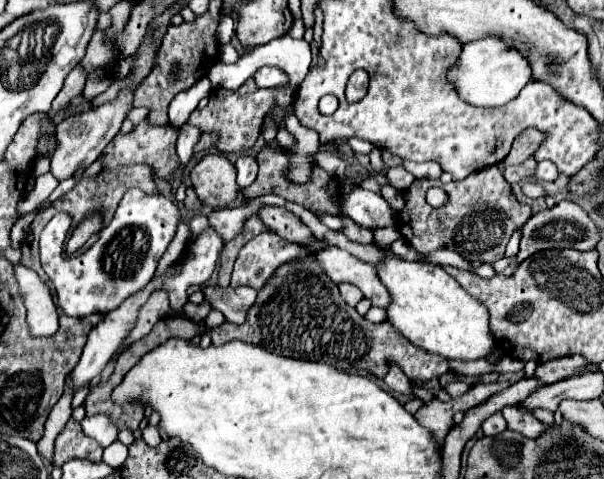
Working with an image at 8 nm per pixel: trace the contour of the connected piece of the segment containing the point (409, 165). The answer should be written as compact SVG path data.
M405 160L403 166L405 166L405 170L409 170L415 178L439 180L441 174L443 174L443 170L441 170L441 166L437 166L437 162L423 162L423 164L419 164L419 162L409 162L409 160Z

